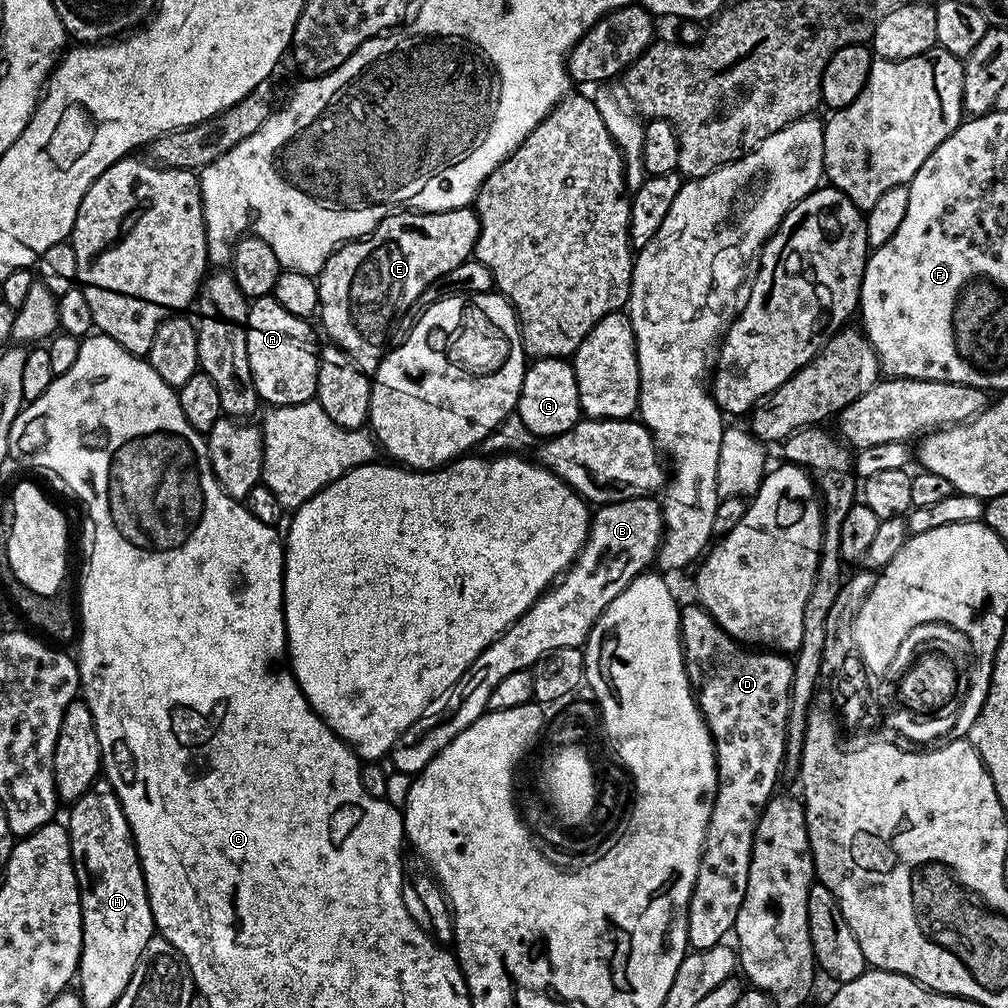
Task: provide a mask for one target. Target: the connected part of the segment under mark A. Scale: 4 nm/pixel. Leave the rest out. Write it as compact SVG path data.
M272 295L253 299L248 306L248 353L254 386L268 406L304 404L316 395L320 353L316 336L303 316L282 310Z

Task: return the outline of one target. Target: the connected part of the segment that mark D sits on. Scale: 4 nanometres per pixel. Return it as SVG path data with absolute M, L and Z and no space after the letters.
M699 603L684 604L680 610L680 647L684 650L684 669L688 675L688 681L692 684L692 690L696 698L696 704L704 716L704 723L708 726L708 733L712 736L712 747L716 750L716 797L712 803L712 813L708 829L704 835L704 853L700 855L700 865L696 881L690 894L688 903L688 942L693 949L709 948L715 944L721 943L724 936L733 931L738 918L738 910L746 898L746 886L750 878L750 862L752 861L752 843L756 837L756 827L760 821L760 815L764 812L768 801L772 799L777 791L776 779L784 768L784 747L786 746L786 726L788 725L788 699L792 689L792 665L793 661L787 655L781 654L775 650L749 650L741 645L739 640L735 640L718 622L714 622L712 615L705 608L700 607Z

